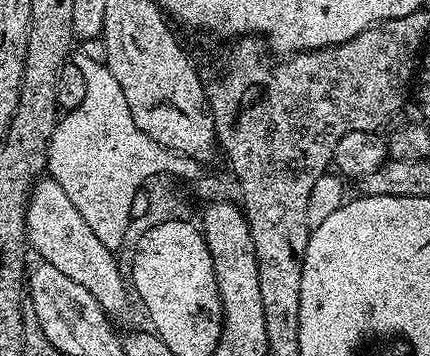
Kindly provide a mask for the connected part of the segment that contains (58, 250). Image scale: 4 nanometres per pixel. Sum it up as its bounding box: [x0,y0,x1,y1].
[25,177,131,317]

